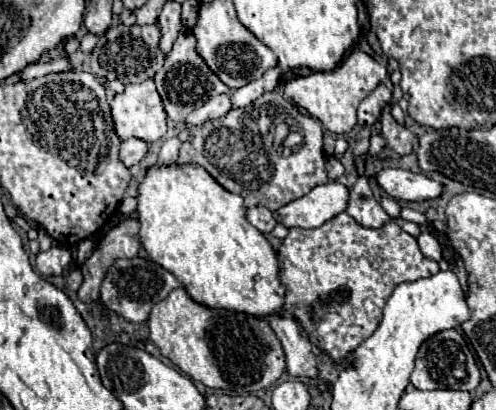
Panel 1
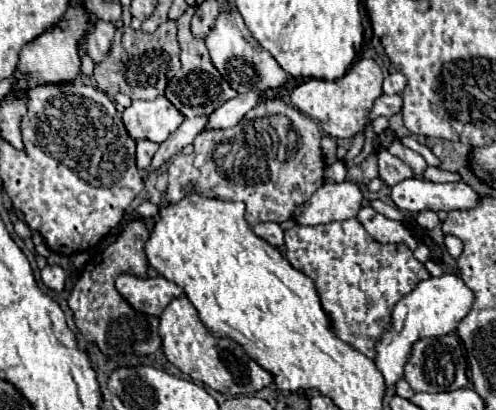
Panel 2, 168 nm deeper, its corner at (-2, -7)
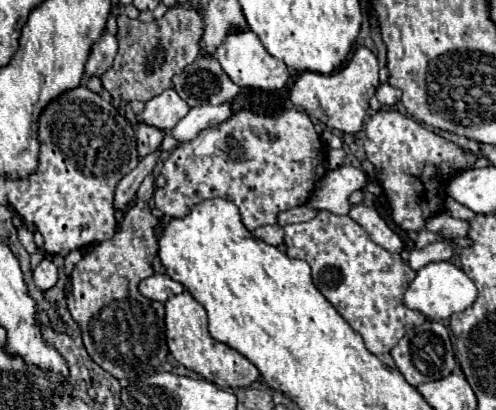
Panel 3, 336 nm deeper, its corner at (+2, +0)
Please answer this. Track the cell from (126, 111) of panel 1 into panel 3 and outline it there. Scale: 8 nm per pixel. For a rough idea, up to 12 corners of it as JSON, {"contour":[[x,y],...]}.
{"contour":[[168,88],[136,120],[170,132],[190,106]]}

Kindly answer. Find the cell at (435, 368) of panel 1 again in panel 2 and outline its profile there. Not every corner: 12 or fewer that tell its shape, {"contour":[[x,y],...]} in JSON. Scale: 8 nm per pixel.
{"contour":[[456,333],[418,339],[404,365],[414,391],[468,385]]}

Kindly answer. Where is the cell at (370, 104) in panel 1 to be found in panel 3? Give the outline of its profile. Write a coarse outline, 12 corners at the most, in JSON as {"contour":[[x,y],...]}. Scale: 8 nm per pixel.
{"contour":[[390,84],[376,90],[382,106],[394,106],[398,102],[398,90]]}

